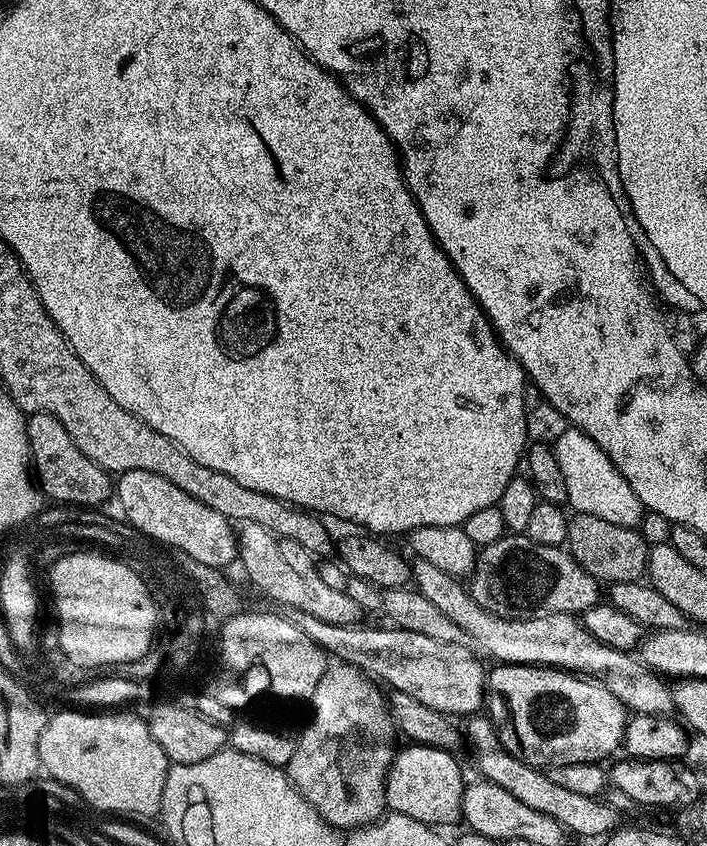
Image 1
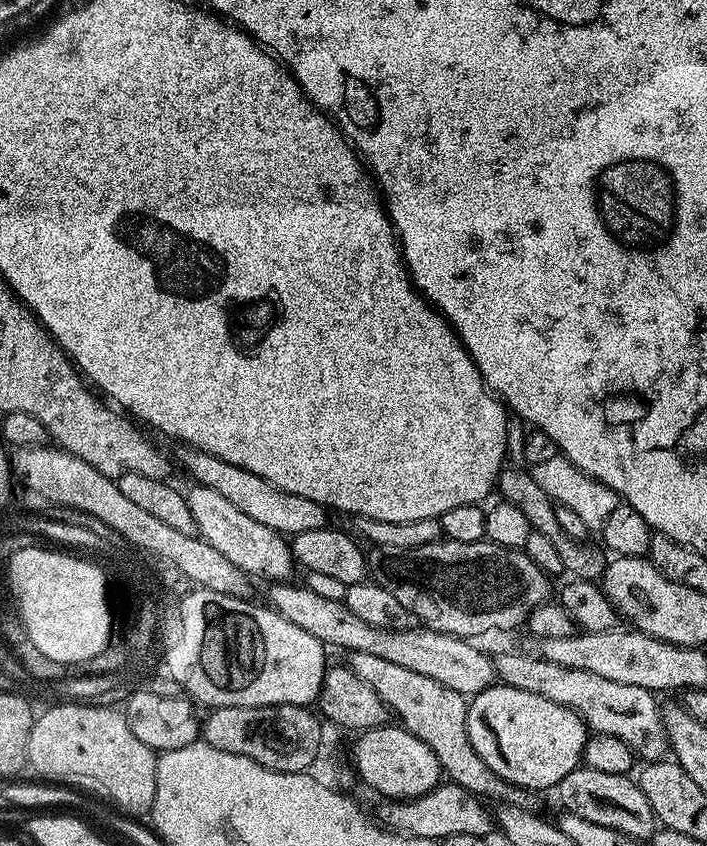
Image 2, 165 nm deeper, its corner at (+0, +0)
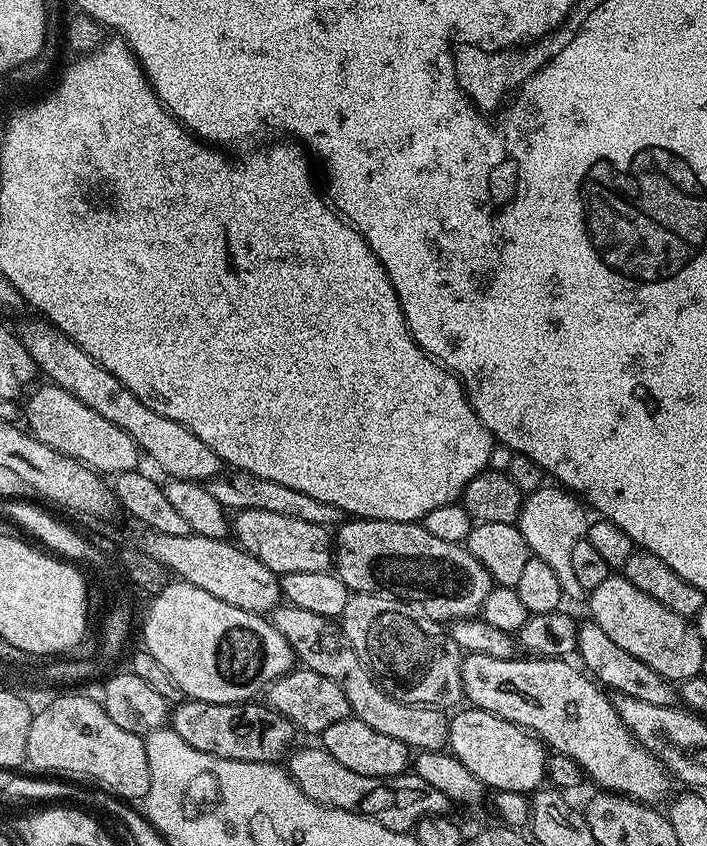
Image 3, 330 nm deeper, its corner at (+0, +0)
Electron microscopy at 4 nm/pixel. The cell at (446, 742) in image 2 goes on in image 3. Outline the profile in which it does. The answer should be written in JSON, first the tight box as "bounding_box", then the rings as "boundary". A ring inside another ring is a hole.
{"bounding_box":[270,604,449,752],"boundary":[[[293,604],[277,606],[271,612],[270,619],[278,634],[286,638],[292,648],[293,657],[303,667],[314,670],[322,674],[322,678],[330,678],[330,682],[338,682],[338,686],[342,686],[342,694],[346,694],[351,715],[366,722],[370,730],[378,730],[378,734],[386,734],[416,752],[443,752],[448,748],[449,717],[443,716],[439,707],[398,702],[390,694],[386,694],[376,677],[358,658],[343,627],[335,619],[314,614],[311,610],[302,610]]]}

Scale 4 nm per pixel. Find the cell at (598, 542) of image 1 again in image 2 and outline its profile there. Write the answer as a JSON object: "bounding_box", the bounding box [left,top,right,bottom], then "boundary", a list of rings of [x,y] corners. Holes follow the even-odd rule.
{"bounding_box":[498,466,606,582],"boundary":[[[520,466],[505,467],[501,471],[498,481],[498,492],[504,495],[501,496],[503,503],[509,504],[510,506],[518,506],[518,510],[522,510],[522,514],[526,514],[526,518],[530,522],[530,526],[534,532],[546,534],[546,538],[550,538],[550,542],[554,542],[559,556],[562,557],[564,572],[569,577],[577,580],[591,580],[593,582],[599,581],[603,577],[606,563],[605,553],[599,547],[596,549],[594,545],[590,544],[591,542],[572,540],[567,536],[565,531],[562,530],[562,527],[558,526],[558,521],[555,518],[557,505],[534,482],[531,471],[525,470]]]}

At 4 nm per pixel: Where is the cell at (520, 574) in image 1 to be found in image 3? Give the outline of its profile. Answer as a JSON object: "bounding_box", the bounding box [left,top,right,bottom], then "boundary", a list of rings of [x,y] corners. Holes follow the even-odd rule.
{"bounding_box":[334,519,494,622],"boundary":[[[345,519],[334,532],[334,571],[352,592],[379,592],[395,596],[419,608],[437,622],[479,617],[482,602],[486,602],[486,596],[494,586],[486,566],[482,566],[482,562],[478,562],[478,558],[474,558],[464,544],[441,542],[420,522]]]}

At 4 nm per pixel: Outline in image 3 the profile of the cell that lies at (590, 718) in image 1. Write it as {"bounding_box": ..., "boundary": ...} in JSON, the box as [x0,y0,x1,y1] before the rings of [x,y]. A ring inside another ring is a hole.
{"bounding_box":[448,706,549,793],"boundary":[[[468,706],[465,709],[448,721],[448,748],[452,755],[457,756],[462,766],[489,789],[535,793],[543,785],[540,783],[545,783],[548,770],[549,753],[540,737],[481,708]]]}

